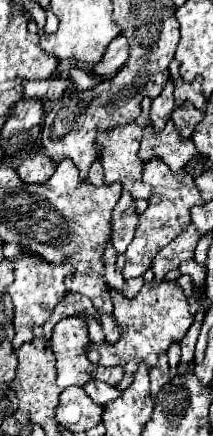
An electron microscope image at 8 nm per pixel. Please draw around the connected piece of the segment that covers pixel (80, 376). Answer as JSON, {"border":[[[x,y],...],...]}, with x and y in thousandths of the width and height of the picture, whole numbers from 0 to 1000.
{"border":[[[305,727],[286,732],[258,755],[249,755],[249,773],[239,773],[239,800],[258,810],[268,823],[268,878],[286,888],[333,888],[333,883],[399,883],[427,869],[474,869],[512,883],[549,883],[577,865],[577,846],[559,842],[446,842],[408,819],[399,819],[399,791],[418,787],[418,768],[408,768],[408,745],[380,727]]]}

